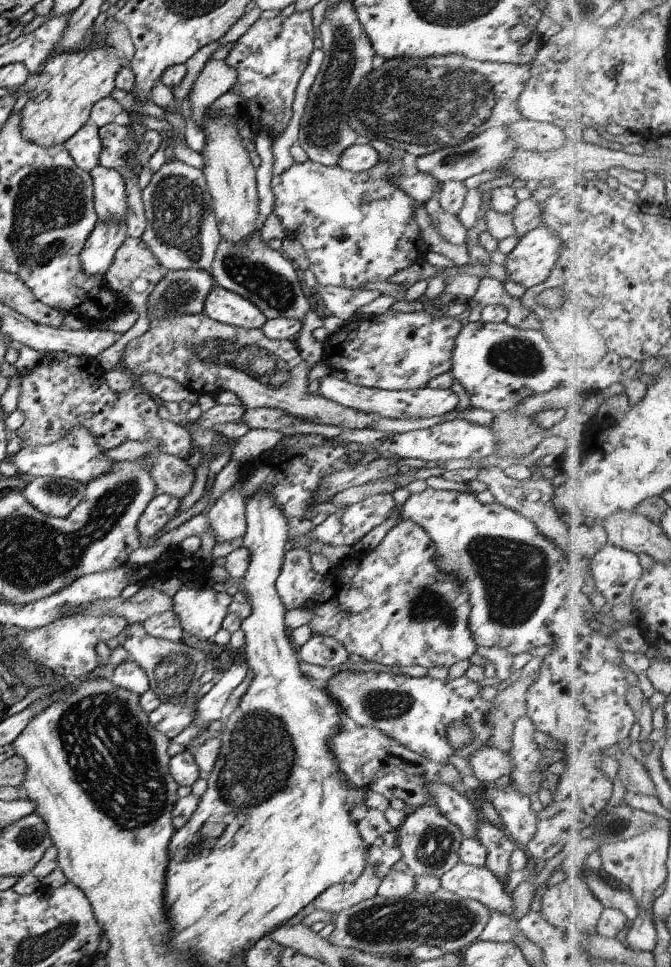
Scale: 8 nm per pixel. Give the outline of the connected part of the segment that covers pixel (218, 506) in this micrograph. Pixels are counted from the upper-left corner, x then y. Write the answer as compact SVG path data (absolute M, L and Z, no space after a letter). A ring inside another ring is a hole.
M235 484L219 496L206 515L215 543L242 540L246 531L244 500Z

